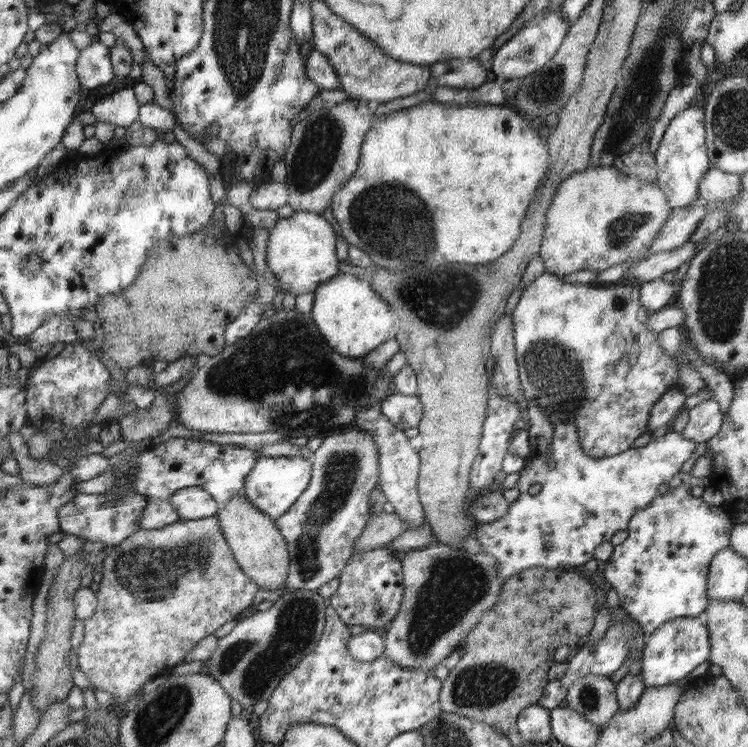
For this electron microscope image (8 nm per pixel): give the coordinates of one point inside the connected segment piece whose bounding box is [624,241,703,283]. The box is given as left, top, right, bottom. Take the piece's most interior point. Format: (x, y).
(655, 267)

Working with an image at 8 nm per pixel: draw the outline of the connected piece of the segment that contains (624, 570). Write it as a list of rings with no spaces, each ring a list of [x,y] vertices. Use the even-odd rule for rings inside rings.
[[[681,484],[669,487],[646,508],[636,511],[628,523],[628,538],[614,547],[612,556],[602,565],[604,578],[618,592],[620,606],[640,624],[646,638],[664,623],[684,617],[702,617],[707,610],[707,580],[710,578],[710,566],[716,554],[728,548],[732,520],[719,506],[710,506],[690,494],[690,486]]]

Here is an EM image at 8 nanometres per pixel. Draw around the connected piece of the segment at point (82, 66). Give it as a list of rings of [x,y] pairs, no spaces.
[[[99,39],[83,48],[78,60],[80,84],[85,88],[98,88],[110,84],[114,80],[115,71],[112,70],[110,57],[108,46],[104,46]]]

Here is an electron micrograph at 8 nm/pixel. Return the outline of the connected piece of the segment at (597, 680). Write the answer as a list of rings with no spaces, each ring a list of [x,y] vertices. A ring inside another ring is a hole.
[[[588,674],[577,678],[567,691],[566,704],[600,728],[620,711],[615,684],[605,675]]]

